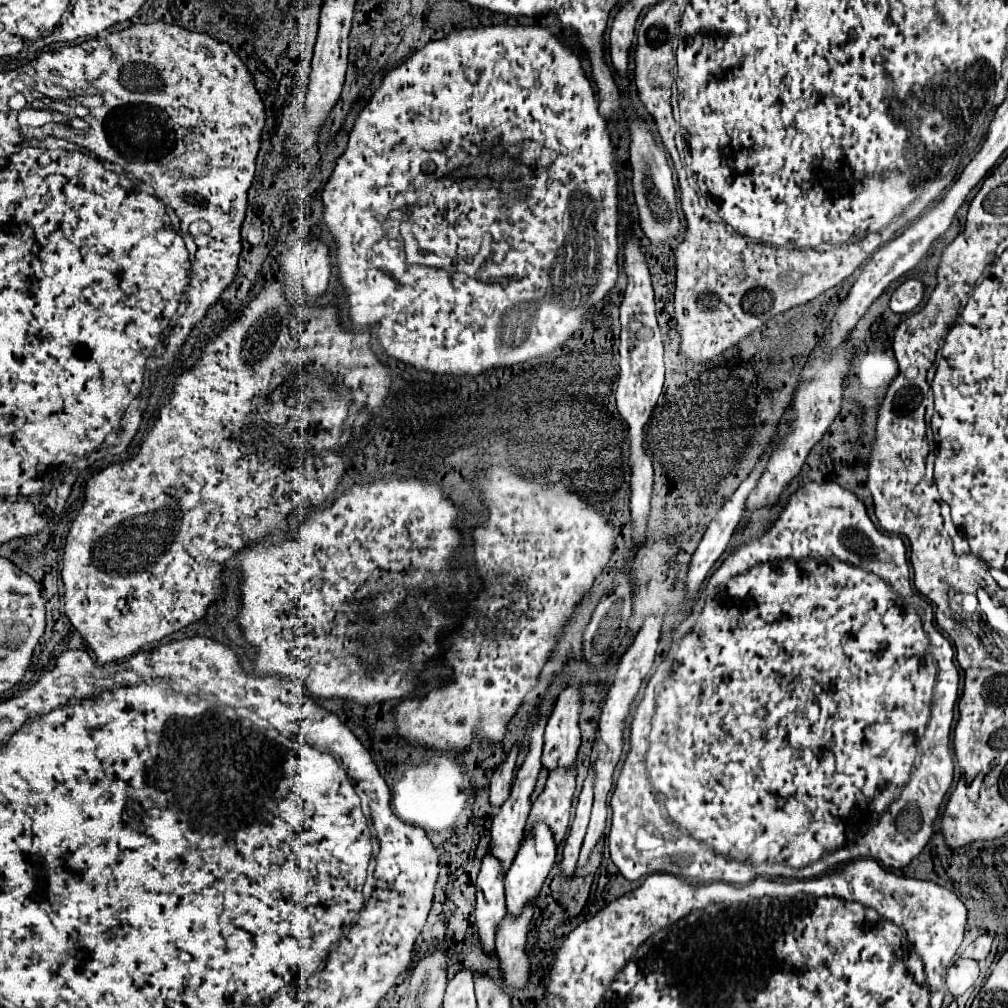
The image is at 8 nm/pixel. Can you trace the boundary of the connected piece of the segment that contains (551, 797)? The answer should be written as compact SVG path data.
M569 766L569 770L553 770L549 772L549 780L545 784L543 794L533 802L529 822L543 820L555 834L557 844L565 838L569 824L569 810L575 792L577 766Z

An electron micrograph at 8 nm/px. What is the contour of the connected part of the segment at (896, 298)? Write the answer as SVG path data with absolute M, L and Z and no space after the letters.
M915 278L911 280L905 280L893 294L891 294L891 310L897 312L897 314L903 314L903 312L911 312L913 308L919 306L923 298L923 284Z

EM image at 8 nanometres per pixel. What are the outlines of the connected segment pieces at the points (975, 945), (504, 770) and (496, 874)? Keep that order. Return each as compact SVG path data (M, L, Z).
M982 934L966 948L963 956L977 961L985 959L990 952L992 942L991 936Z
M513 746L503 764L493 772L491 778L491 806L501 806L505 798L511 794L511 784L513 784L513 772L515 772L515 760L517 760L519 748Z
M485 854L481 862L481 872L477 878L477 928L483 950L493 956L495 954L495 932L497 924L503 920L505 908L505 868L493 854Z

